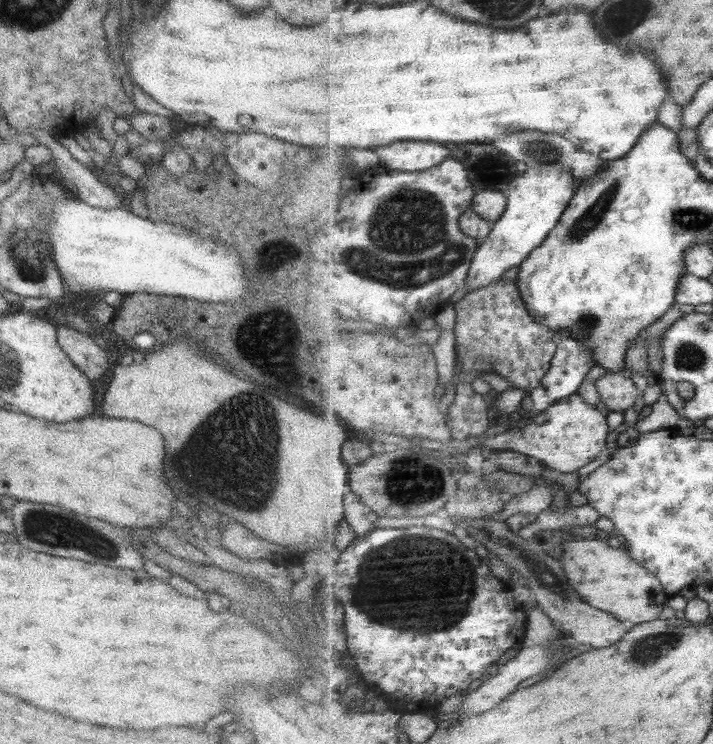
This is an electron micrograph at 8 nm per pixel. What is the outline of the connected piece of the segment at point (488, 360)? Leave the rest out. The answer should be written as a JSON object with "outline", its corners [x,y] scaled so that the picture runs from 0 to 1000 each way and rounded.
{"outline":[[[701,375],[687,384],[659,391],[637,413],[641,419],[638,448],[642,496],[697,503],[710,507],[717,522],[727,520],[743,528],[759,519],[763,507],[776,495],[776,484],[784,469],[781,446],[743,421],[725,376],[710,379]]]}

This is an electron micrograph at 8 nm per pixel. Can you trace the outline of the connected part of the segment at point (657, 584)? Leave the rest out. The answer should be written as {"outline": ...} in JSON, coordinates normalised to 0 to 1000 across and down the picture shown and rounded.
{"outline":[[[812,722],[794,723],[788,755],[799,784],[815,796],[820,809],[840,820],[856,821],[881,839],[899,840],[923,833],[938,813],[940,800],[916,769],[895,757],[878,739],[858,737],[851,728]]]}

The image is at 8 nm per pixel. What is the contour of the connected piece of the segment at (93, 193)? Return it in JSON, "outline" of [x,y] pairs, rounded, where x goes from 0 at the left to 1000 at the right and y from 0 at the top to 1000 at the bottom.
{"outline":[[[62,175],[45,176],[48,185],[73,202],[74,223],[81,226],[87,239],[109,253],[109,266],[126,277],[143,281],[163,281],[175,277],[171,263],[146,249],[129,228],[98,208],[98,204],[74,179]]]}

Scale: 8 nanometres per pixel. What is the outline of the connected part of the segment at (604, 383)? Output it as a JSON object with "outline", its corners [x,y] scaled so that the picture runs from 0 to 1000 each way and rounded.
{"outline":[[[850,500],[837,511],[837,517],[856,552],[875,555],[881,548],[892,546],[895,535],[902,531],[892,513],[872,501]]]}

